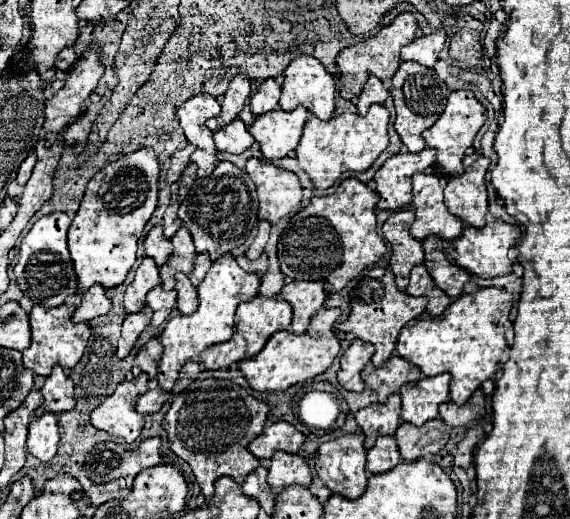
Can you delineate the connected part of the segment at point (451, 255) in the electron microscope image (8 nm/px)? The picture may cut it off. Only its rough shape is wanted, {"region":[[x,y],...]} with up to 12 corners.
{"region":[[506,222],[466,226],[446,258],[470,274],[510,274],[508,250],[520,228]]}

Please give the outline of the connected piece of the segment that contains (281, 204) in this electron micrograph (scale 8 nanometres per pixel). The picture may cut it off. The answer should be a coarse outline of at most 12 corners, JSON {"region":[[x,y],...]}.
{"region":[[250,158],[258,218],[276,224],[300,208],[294,172]]}

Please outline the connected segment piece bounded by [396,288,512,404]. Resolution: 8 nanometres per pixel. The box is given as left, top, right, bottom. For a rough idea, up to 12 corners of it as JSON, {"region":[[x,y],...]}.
{"region":[[502,288],[408,322],[396,352],[464,404],[506,350]]}

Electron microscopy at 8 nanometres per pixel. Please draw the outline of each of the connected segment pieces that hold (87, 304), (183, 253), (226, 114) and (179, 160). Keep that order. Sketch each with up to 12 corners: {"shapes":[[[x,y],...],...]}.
{"shapes":[[[102,286],[82,294],[72,320],[90,322],[108,314],[110,298]],[[186,226],[172,236],[174,252],[160,266],[162,286],[174,288],[174,274],[190,274],[196,250]],[[238,74],[222,96],[220,124],[232,122],[250,96],[250,80]],[[194,146],[176,150],[170,158],[166,180],[172,184],[180,178],[190,162]]]}

